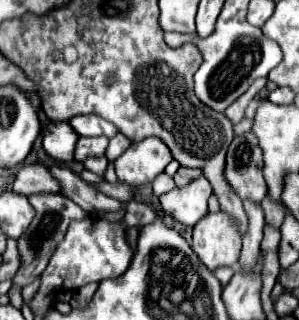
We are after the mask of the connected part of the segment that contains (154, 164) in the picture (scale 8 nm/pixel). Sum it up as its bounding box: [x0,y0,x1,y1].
[116,137,172,185]

